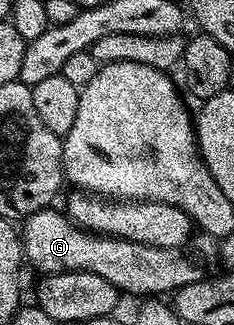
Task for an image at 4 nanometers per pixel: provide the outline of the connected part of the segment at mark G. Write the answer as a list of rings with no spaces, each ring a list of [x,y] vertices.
[[[56,208],[39,210],[22,222],[22,254],[34,269],[40,270],[41,275],[68,272],[97,273],[103,279],[108,280],[121,295],[144,294],[140,296],[168,296],[177,290],[181,290],[186,284],[194,284],[200,281],[202,271],[196,267],[192,258],[184,255],[183,249],[171,250],[170,248],[158,248],[150,244],[138,244],[134,240],[125,238],[110,238],[102,234],[93,234],[81,230],[67,213],[56,211]]]

